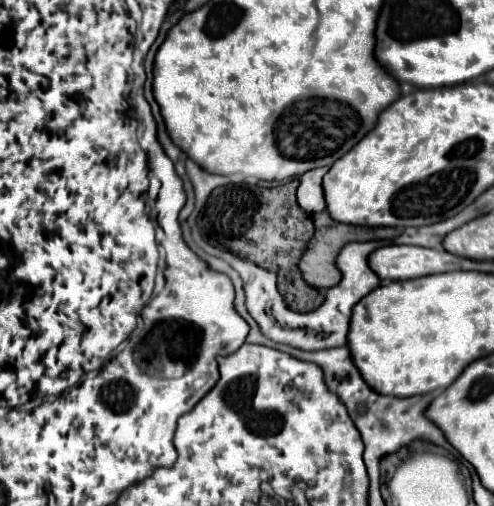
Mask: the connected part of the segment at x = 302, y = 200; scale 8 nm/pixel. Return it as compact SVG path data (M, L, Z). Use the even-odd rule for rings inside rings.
M318 168L310 170L300 178L298 186L298 204L308 212L316 214L326 208L324 202L324 192L322 192L322 176L328 172L328 168Z

